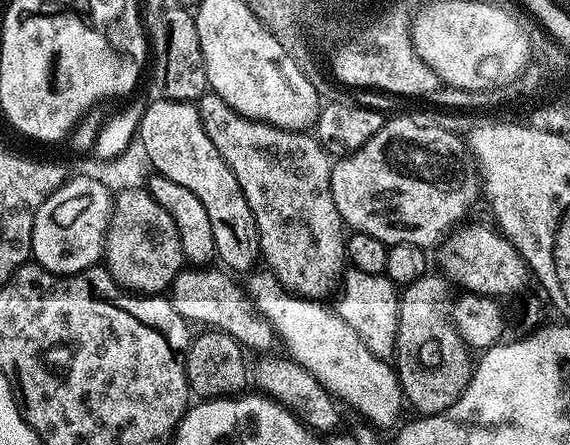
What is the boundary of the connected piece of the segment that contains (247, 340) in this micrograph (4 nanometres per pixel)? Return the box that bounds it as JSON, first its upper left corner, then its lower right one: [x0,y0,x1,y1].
[170,265,278,352]

